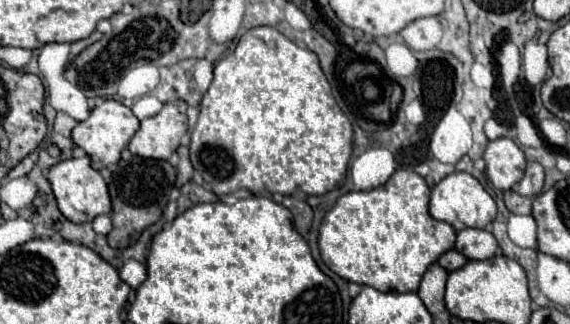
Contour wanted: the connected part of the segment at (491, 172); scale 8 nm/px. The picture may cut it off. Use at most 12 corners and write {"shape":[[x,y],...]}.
{"shape":[[511,138],[485,148],[487,176],[499,190],[525,172],[525,154]]}

